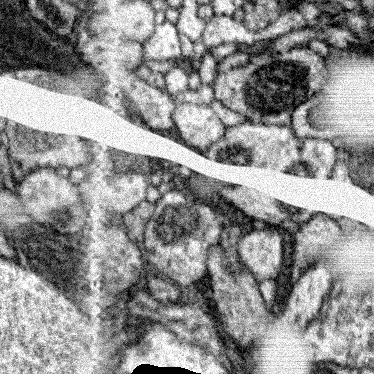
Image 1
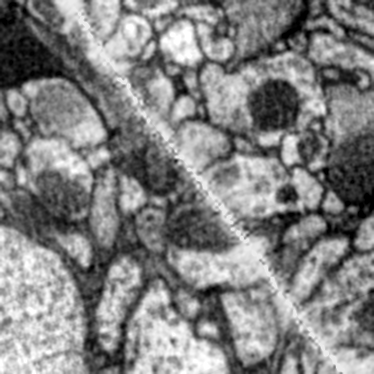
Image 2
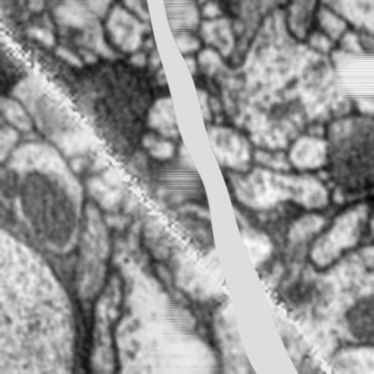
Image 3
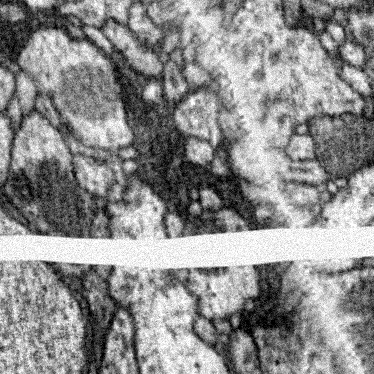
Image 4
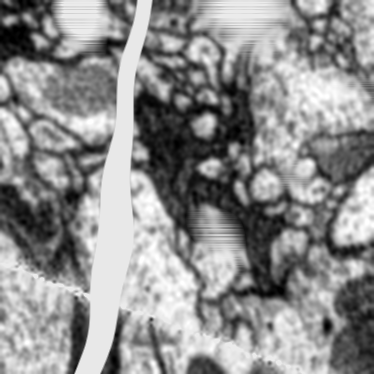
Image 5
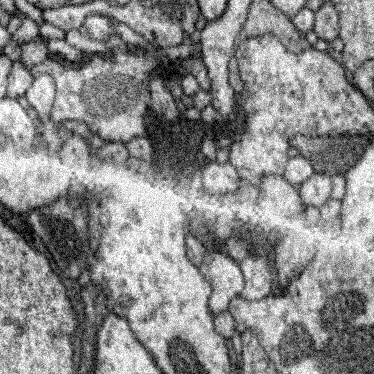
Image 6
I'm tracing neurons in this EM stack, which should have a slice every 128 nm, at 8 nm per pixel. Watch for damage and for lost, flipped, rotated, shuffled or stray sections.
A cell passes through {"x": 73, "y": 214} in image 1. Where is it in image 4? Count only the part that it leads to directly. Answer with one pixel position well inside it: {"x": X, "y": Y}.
{"x": 41, "y": 185}

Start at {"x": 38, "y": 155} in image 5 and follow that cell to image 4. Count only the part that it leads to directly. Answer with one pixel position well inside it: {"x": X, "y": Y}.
{"x": 94, "y": 176}

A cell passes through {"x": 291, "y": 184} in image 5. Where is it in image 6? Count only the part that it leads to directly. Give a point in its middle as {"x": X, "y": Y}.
{"x": 316, "y": 192}

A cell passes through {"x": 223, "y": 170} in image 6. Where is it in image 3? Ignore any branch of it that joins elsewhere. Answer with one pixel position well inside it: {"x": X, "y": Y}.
{"x": 164, "y": 151}

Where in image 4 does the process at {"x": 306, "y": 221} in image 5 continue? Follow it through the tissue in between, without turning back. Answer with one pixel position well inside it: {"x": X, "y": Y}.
{"x": 301, "y": 195}

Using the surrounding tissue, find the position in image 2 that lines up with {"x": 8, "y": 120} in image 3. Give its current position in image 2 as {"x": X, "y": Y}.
{"x": 21, "y": 113}

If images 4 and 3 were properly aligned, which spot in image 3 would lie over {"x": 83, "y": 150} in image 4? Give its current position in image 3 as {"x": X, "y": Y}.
{"x": 72, "y": 163}

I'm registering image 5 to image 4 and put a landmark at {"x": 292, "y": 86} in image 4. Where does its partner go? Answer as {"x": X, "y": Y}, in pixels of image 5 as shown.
{"x": 302, "y": 109}

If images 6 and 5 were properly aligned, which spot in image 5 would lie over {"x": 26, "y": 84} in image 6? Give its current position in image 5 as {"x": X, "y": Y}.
{"x": 5, "y": 78}

